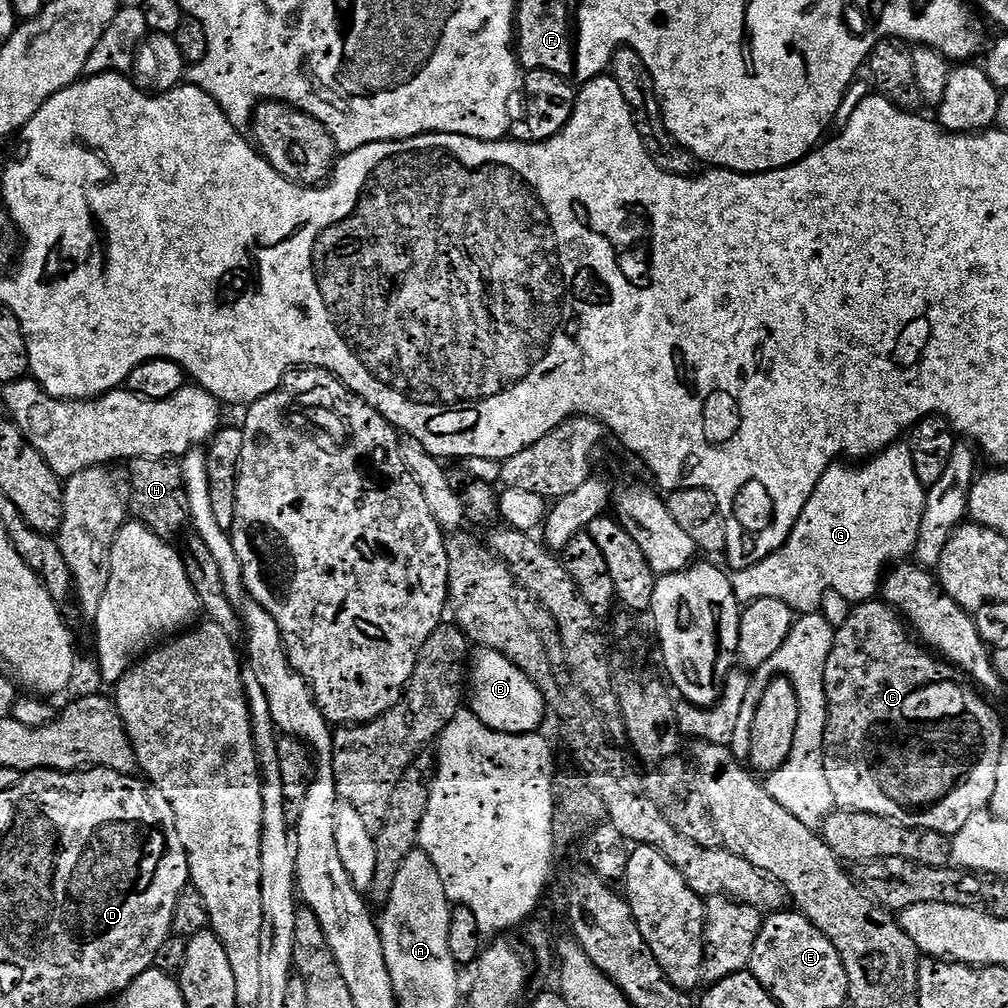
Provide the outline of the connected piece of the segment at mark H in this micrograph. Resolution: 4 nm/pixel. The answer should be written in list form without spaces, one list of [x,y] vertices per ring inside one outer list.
[[[138,458],[127,465],[128,484],[126,480],[126,508],[132,512],[139,523],[145,524],[150,531],[169,542],[189,527],[190,502],[186,498],[186,486],[182,470],[175,459],[155,460]]]

